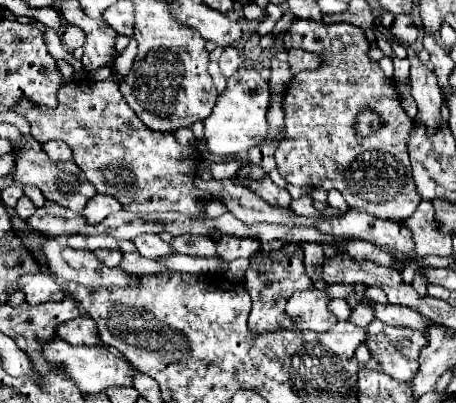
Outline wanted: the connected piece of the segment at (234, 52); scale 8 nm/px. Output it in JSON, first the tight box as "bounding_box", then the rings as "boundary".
{"bounding_box":[219,48,241,78],"boundary":[[[227,48],[223,50],[221,58],[219,58],[219,68],[221,68],[221,74],[225,78],[231,78],[231,74],[237,72],[237,68],[241,66],[241,52],[237,48]]]}

